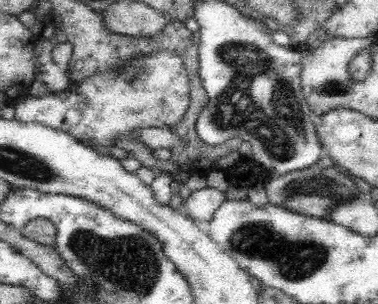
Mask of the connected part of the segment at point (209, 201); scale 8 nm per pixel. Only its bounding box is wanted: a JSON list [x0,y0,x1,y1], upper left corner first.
[183,186,226,222]

